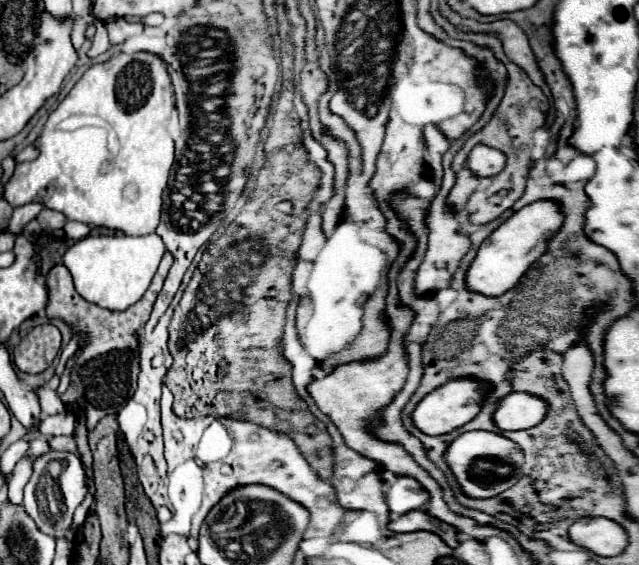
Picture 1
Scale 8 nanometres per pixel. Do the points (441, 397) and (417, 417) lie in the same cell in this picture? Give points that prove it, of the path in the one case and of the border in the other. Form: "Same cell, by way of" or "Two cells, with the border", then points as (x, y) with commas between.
Same cell, by way of (429, 406)

